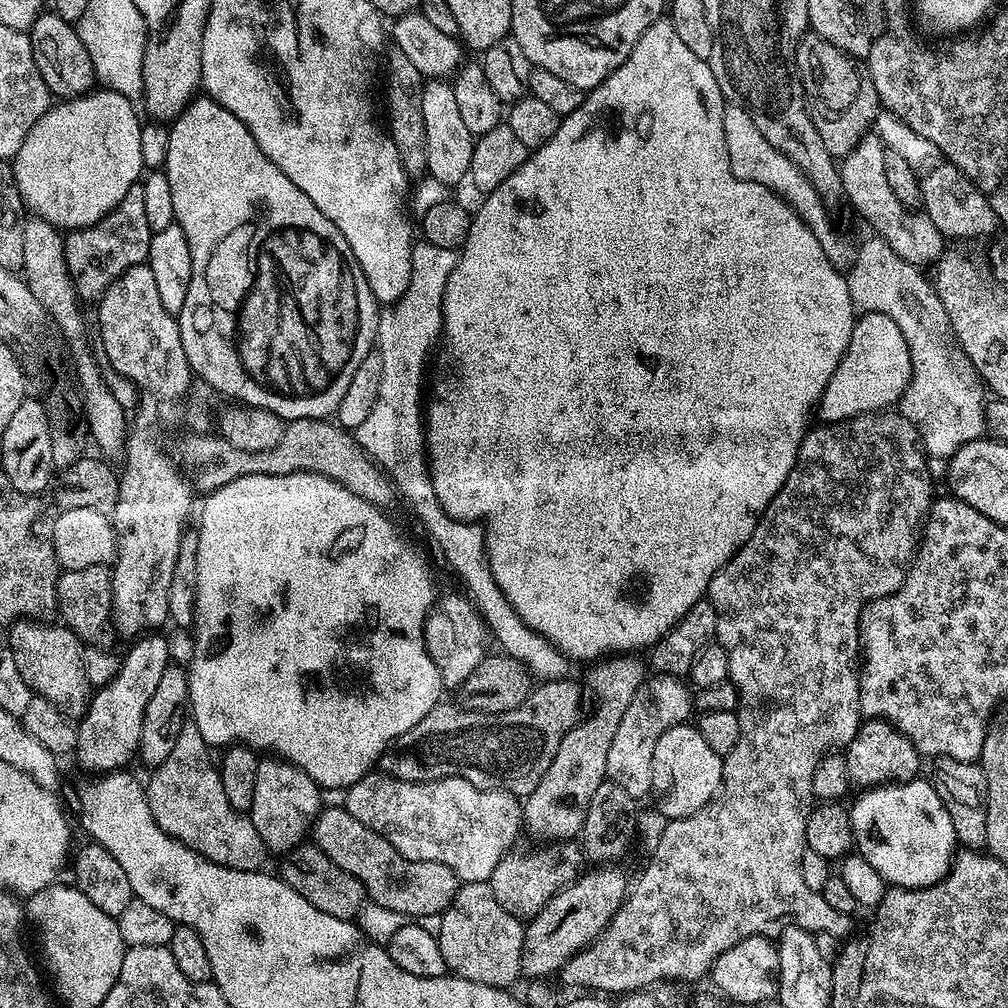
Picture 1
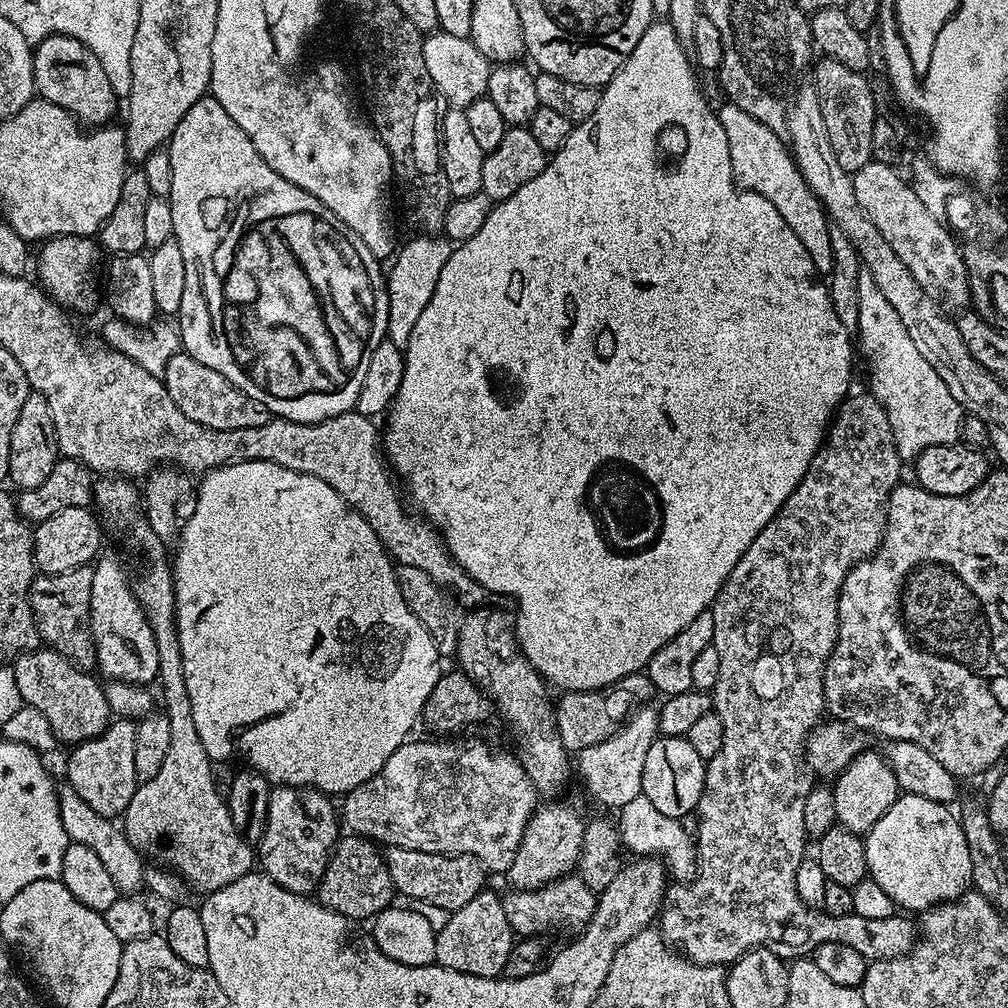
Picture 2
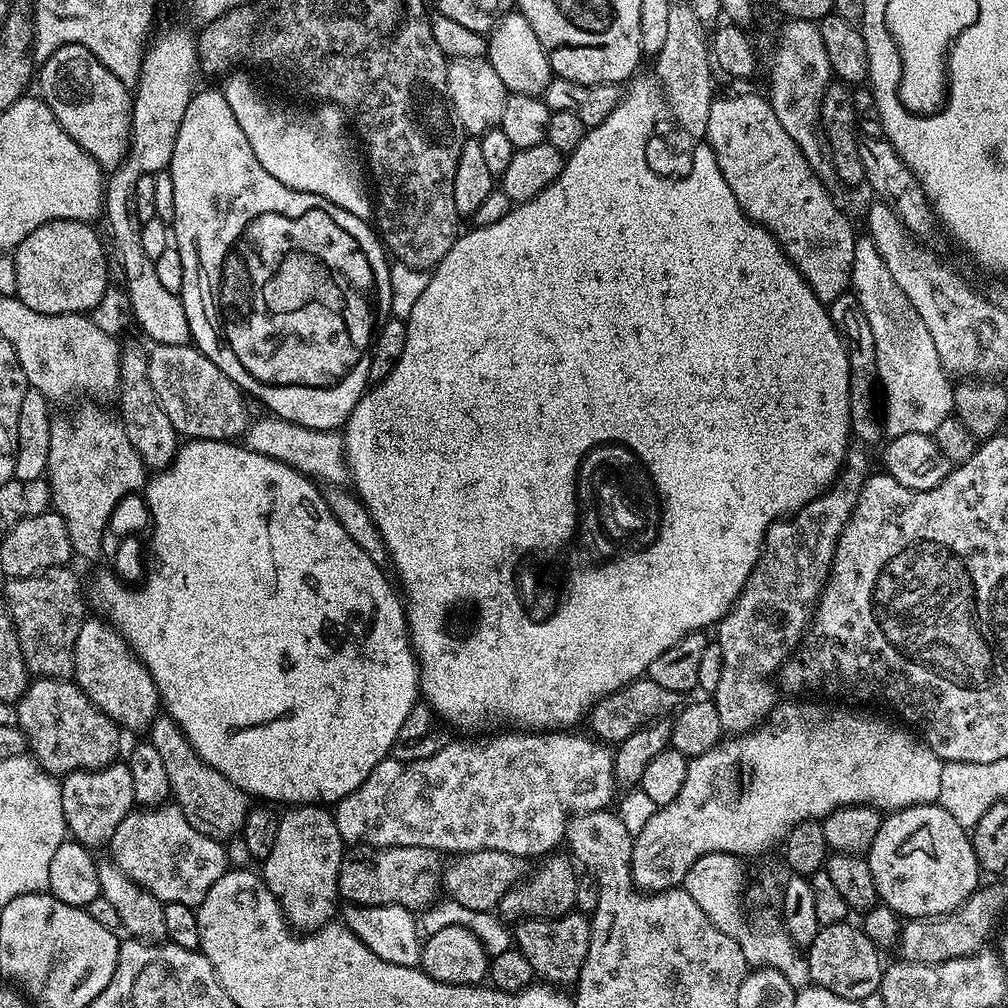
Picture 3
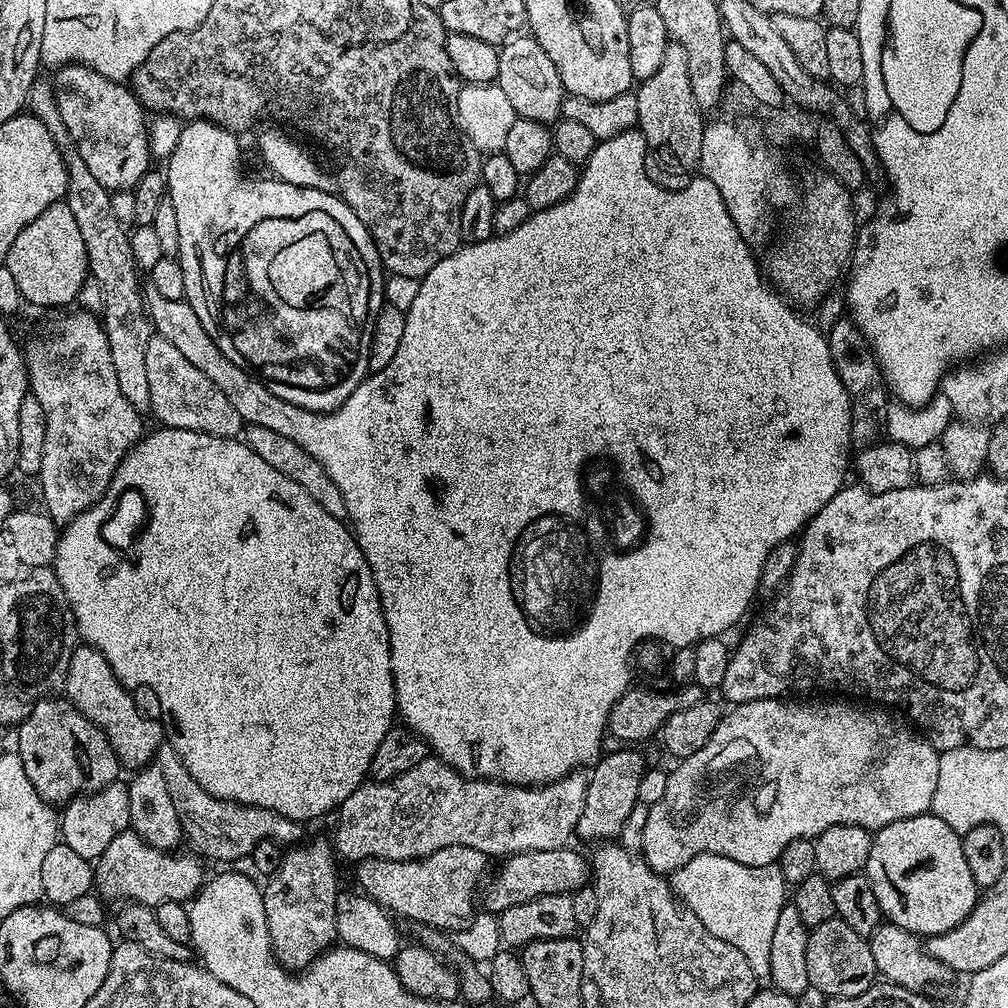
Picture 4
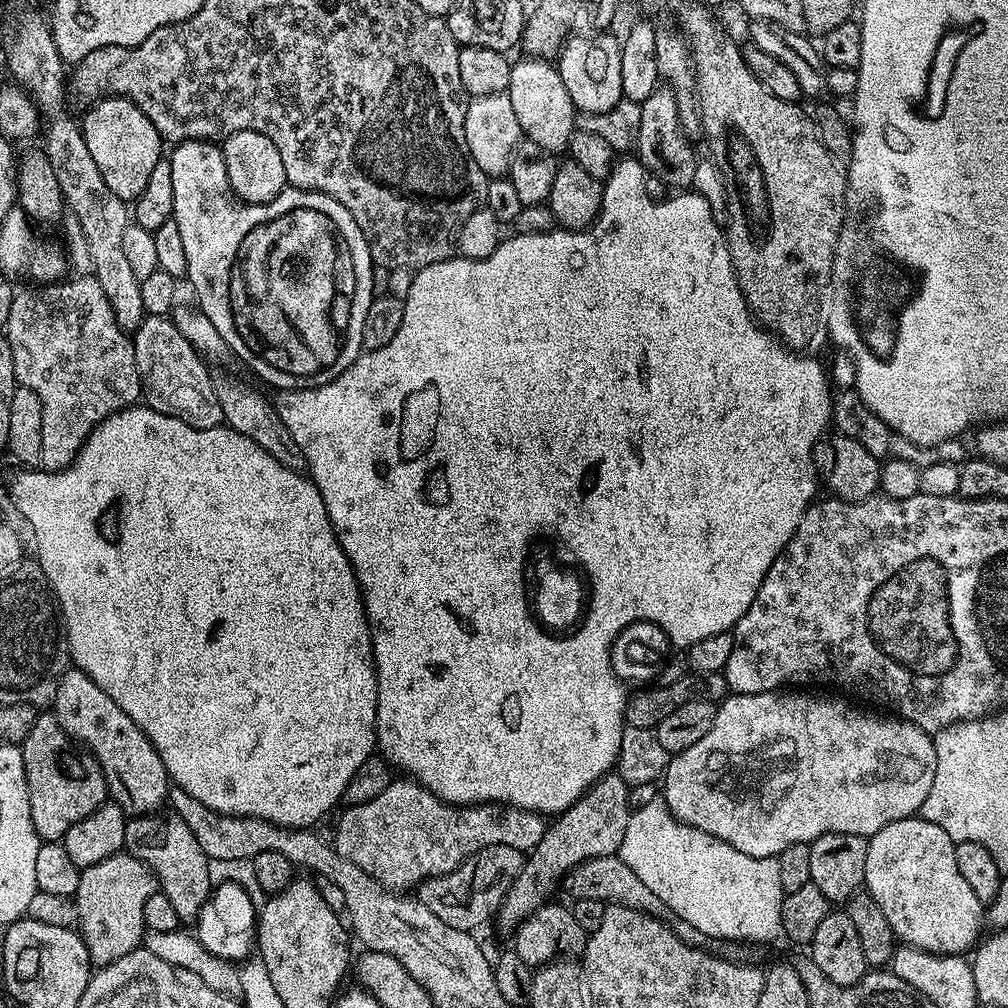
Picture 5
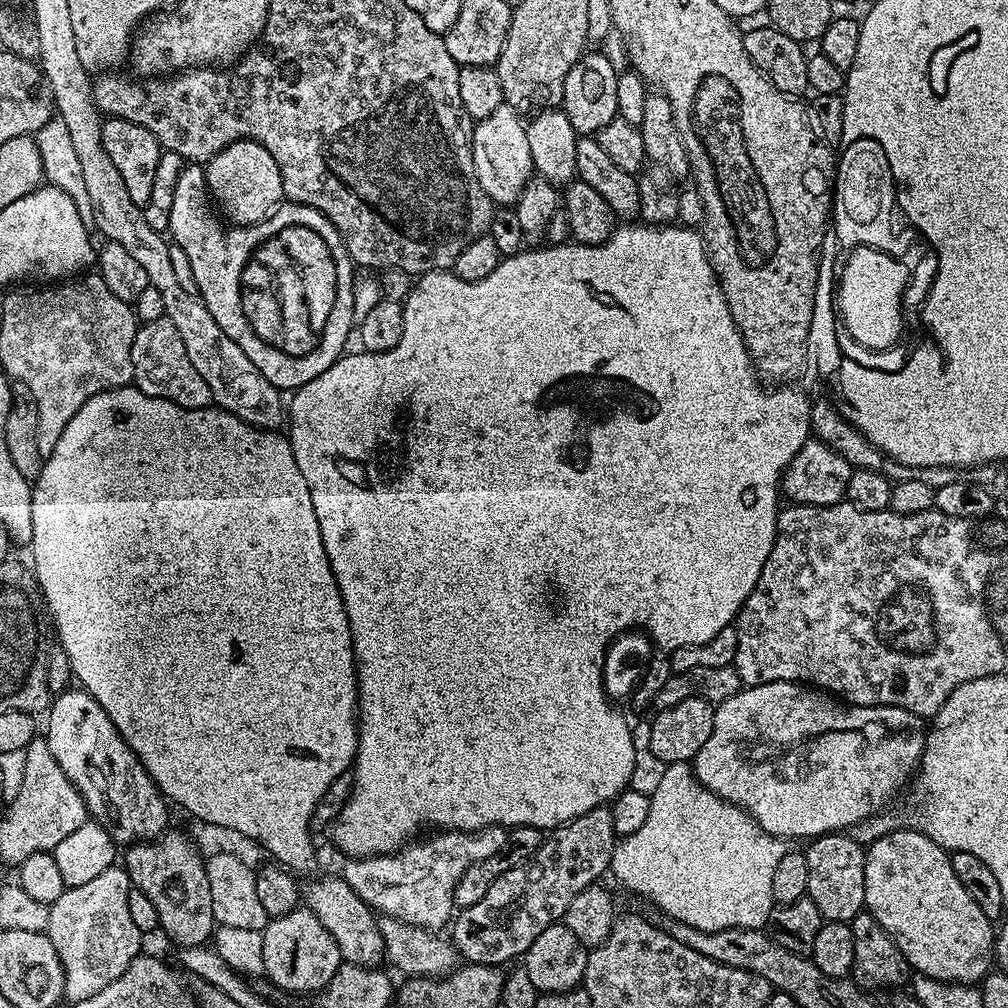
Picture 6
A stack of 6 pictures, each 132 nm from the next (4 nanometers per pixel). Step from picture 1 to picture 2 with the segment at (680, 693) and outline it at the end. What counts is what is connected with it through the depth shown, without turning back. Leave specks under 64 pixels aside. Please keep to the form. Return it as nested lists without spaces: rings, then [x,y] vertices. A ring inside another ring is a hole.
[[[652,706],[637,708],[613,736],[606,738],[606,742],[598,742],[598,746],[590,746],[578,753],[574,760],[578,776],[580,772],[589,794],[598,803],[612,808],[608,810],[619,810],[626,806],[626,802],[642,794],[642,766],[646,762],[646,750],[650,750],[656,741],[659,730],[659,711]]]

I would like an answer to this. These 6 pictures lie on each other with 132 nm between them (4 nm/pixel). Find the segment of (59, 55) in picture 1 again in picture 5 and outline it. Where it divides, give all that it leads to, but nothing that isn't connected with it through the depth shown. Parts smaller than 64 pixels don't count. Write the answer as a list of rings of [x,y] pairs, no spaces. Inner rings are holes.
[[[123,96],[103,97],[89,108],[92,109],[82,119],[86,146],[111,192],[118,194],[122,201],[134,202],[142,190],[146,190],[146,181],[162,159],[162,137],[154,122],[150,122],[150,118],[146,118],[146,114],[142,114],[132,100],[125,100]]]

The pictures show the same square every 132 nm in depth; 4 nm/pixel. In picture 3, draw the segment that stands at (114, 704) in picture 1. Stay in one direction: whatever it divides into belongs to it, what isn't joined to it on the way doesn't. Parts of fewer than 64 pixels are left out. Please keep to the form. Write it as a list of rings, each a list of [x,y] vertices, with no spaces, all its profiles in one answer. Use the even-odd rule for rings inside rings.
[[[113,762],[104,768],[90,768],[83,772],[70,772],[60,780],[62,790],[62,814],[64,827],[71,839],[89,850],[111,845],[114,830],[122,818],[133,811],[136,799],[127,763]]]

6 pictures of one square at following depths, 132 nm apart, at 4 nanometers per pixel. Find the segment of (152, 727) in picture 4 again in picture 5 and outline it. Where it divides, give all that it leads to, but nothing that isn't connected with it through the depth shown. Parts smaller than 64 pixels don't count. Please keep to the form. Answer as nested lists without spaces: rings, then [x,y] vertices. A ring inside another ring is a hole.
[[[70,666],[62,674],[54,701],[54,715],[64,733],[77,745],[84,744],[80,746],[99,762],[111,803],[118,805],[129,817],[145,816],[165,807],[170,781],[162,758],[158,758],[158,750],[154,750],[150,738],[138,730],[130,714],[126,714],[126,710],[122,710],[122,706],[118,706],[118,702],[114,702],[114,698],[110,698],[110,694],[81,668]]]

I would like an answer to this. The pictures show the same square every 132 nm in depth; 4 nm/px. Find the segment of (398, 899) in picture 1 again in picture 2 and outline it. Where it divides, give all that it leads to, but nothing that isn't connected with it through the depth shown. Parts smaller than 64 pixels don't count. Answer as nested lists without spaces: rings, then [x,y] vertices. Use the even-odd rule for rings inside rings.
[[[388,848],[386,852],[388,873],[392,887],[397,893],[417,900],[417,905],[429,904],[432,908],[441,908],[444,914],[451,914],[466,906],[470,898],[485,891],[484,876],[486,869],[472,856],[443,856],[405,848]]]

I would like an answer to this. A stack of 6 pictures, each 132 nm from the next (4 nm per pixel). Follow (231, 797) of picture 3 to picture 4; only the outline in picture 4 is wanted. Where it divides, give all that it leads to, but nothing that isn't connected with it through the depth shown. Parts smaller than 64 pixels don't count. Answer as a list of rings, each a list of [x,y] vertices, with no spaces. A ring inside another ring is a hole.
[[[167,742],[161,744],[157,750],[154,762],[162,770],[170,798],[174,801],[178,822],[182,822],[187,843],[192,843],[197,848],[193,849],[201,857],[209,856],[212,860],[247,861],[258,842],[269,840],[281,846],[295,846],[305,839],[305,825],[301,821],[286,818],[272,808],[223,800],[202,790],[202,786],[194,782],[190,770],[186,770],[182,758],[178,758],[176,751]]]

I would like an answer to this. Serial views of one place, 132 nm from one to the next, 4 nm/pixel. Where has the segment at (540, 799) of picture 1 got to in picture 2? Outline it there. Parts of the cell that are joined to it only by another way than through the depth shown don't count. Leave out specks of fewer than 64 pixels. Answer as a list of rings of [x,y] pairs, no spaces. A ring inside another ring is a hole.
[[[544,802],[532,813],[530,822],[522,834],[522,842],[518,842],[518,850],[510,862],[506,873],[507,887],[512,890],[538,890],[558,878],[577,871],[582,854],[582,834],[586,823],[585,817],[580,817],[568,804],[560,802]]]

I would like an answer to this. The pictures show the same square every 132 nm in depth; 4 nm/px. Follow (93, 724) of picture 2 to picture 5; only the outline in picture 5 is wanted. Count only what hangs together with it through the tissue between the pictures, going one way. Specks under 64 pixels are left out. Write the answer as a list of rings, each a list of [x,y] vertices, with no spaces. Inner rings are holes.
[[[48,710],[37,715],[22,745],[22,762],[26,762],[26,782],[30,786],[30,818],[34,818],[34,830],[44,842],[63,841],[74,822],[82,822],[86,814],[94,814],[109,799],[106,778],[95,756],[84,750],[79,760],[72,748],[72,737],[64,733]]]

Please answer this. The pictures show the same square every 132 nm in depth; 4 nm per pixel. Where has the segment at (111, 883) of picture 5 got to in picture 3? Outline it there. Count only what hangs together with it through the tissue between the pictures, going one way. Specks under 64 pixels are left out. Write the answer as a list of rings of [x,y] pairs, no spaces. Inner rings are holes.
[[[165,802],[159,806],[140,806],[129,812],[126,818],[114,830],[114,838],[110,845],[110,859],[130,877],[138,886],[142,886],[156,900],[165,904],[182,902],[182,906],[196,908],[212,892],[214,882],[229,871],[228,856],[224,853],[225,845],[218,840],[212,840],[206,834],[194,830],[190,822],[186,822],[186,814],[175,802]]]

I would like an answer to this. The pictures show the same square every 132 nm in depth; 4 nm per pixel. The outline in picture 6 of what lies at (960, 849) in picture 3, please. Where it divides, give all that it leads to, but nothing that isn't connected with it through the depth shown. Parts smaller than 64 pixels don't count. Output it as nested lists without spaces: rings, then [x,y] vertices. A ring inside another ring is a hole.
[[[895,830],[880,836],[864,853],[866,866],[866,898],[864,906],[892,936],[900,952],[908,961],[909,969],[935,980],[953,984],[971,984],[983,981],[994,960],[994,924],[978,910],[978,902],[966,894],[958,874],[954,874],[951,855],[925,832]]]

